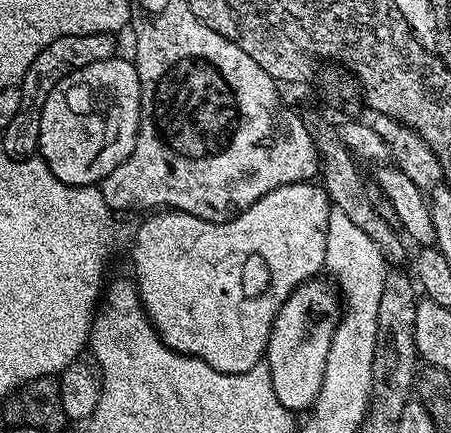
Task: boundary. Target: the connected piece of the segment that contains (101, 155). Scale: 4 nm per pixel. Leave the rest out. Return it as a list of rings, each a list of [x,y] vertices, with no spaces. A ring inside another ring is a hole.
[[[112,57],[105,61],[97,61],[93,65],[85,65],[80,71],[69,73],[62,79],[57,86],[54,87],[47,95],[45,105],[41,109],[41,137],[39,138],[38,154],[49,165],[49,169],[53,173],[53,177],[57,177],[57,181],[61,181],[70,187],[93,187],[102,184],[105,177],[109,177],[109,173],[113,173],[113,169],[117,169],[117,165],[121,165],[129,157],[129,153],[133,153],[135,142],[137,141],[137,133],[139,132],[139,110],[141,109],[141,85],[137,77],[137,69],[134,62],[130,58],[119,59],[120,57]]]

